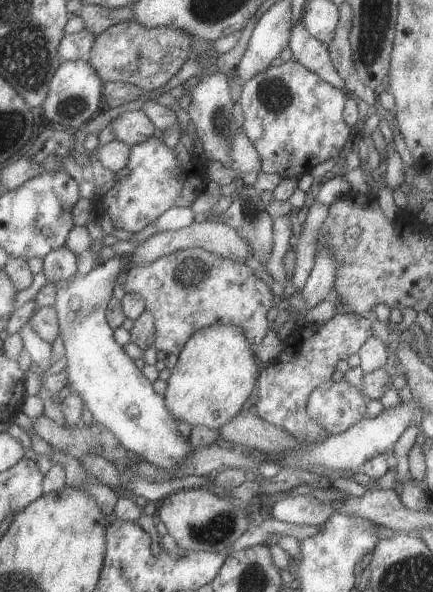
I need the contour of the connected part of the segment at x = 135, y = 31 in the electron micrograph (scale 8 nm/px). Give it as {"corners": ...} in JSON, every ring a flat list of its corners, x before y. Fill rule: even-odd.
{"corners":[[133,19,128,22,121,22,111,26,107,31,100,33,94,41,92,50,90,51,89,63,97,70,103,83,106,81,122,81,123,83,131,83,136,89,145,92,153,91,168,79,175,75,186,60,187,53,195,37,190,38,185,31,167,26,157,26,150,28,144,26,137,20]]}

